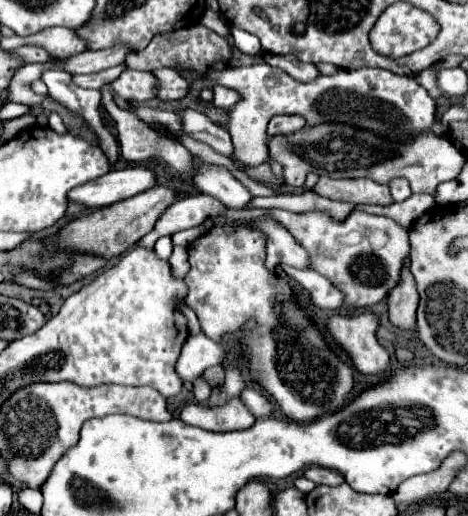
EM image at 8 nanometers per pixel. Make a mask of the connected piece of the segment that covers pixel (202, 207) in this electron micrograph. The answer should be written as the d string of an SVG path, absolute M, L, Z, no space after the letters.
M209 195L179 199L173 205L169 205L169 209L165 209L161 219L157 219L155 229L149 235L145 235L137 243L137 247L143 247L143 249L149 247L151 249L155 245L157 237L173 235L181 229L191 229L195 225L201 225L203 219L207 219L207 217L217 219L221 215L221 209L225 209L225 205L217 203L217 199L213 199Z

